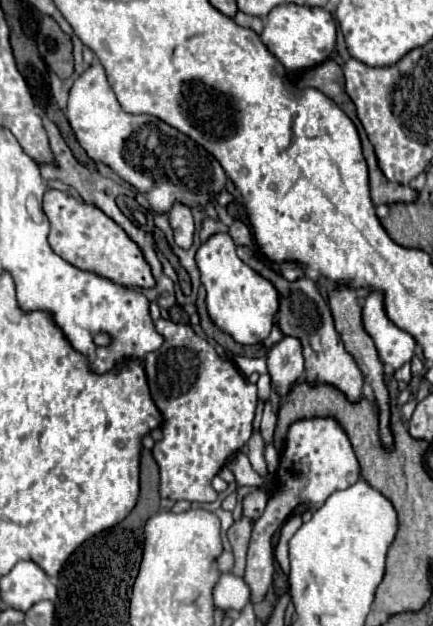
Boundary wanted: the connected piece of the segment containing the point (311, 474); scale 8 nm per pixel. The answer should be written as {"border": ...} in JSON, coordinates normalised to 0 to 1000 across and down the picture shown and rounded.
{"border":[[[711,666],[688,669],[665,682],[656,701],[656,720],[637,749],[642,778],[624,791],[605,826],[587,835],[582,861],[573,874],[573,896],[564,928],[582,944],[582,960],[600,960],[633,925],[633,877],[628,858],[651,835],[684,816],[688,807],[707,807],[716,819],[739,813],[771,784],[804,781],[831,765],[831,740],[818,727],[813,708],[794,682],[771,666]]]}

